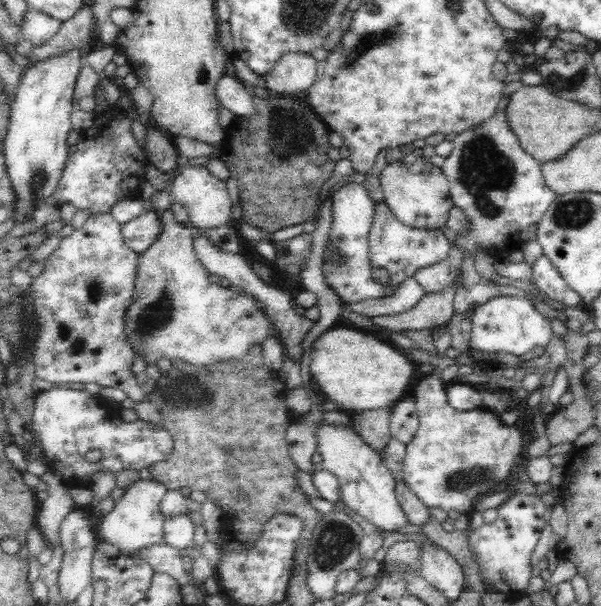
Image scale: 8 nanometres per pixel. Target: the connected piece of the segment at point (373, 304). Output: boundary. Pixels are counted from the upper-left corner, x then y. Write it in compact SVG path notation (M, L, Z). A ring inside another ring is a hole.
M407 277L396 288L392 296L348 303L349 305L346 311L340 311L338 320L340 317L348 318L345 316L346 312L349 314L359 313L367 317L372 317L372 315L381 316L403 313L414 308L424 295L422 287L413 280L413 277Z

